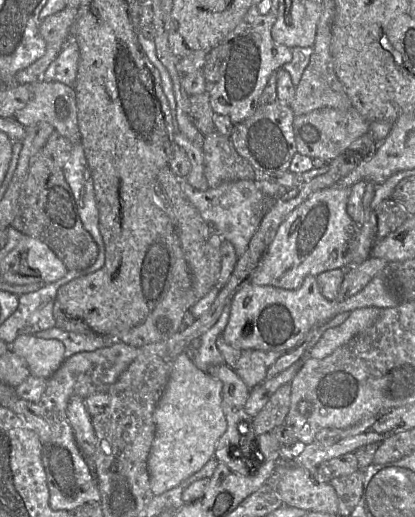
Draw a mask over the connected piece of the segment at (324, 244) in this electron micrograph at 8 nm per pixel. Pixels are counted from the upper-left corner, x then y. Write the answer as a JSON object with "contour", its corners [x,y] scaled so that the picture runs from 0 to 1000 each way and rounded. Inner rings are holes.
{"contour":[[[846,362],[783,364],[713,400],[675,435],[643,491],[605,532],[602,547],[713,561],[745,532],[848,516],[846,489],[860,480],[867,435],[836,412],[843,373]]]}

